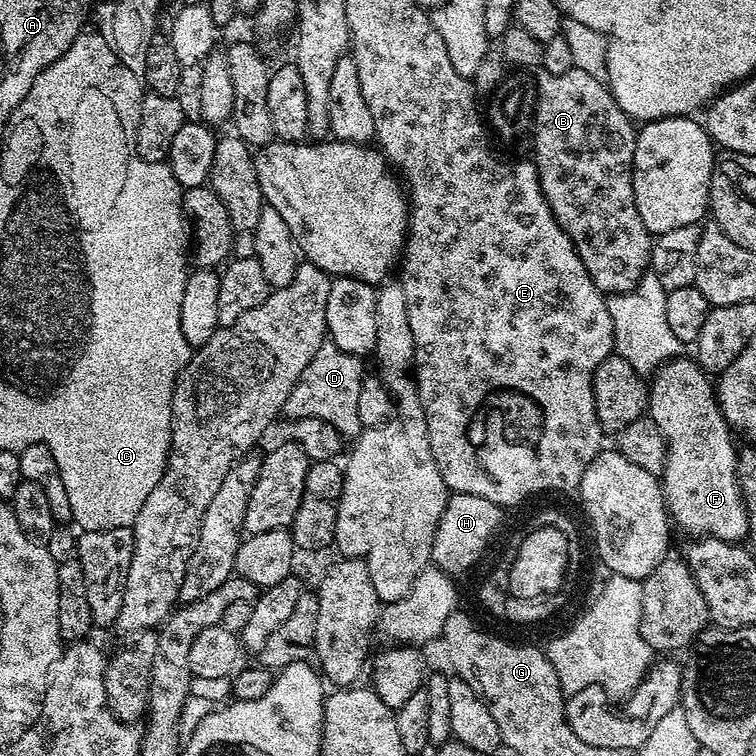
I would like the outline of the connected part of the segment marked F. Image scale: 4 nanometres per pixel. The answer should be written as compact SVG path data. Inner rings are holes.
M677 358L667 365L663 370L655 373L650 380L650 391L648 393L647 415L658 426L658 430L662 434L662 438L666 442L668 449L666 450L666 462L664 463L664 471L662 473L662 487L664 489L664 503L668 506L668 514L673 525L676 524L684 532L696 532L692 534L707 534L716 540L726 540L729 542L740 542L747 537L748 534L748 514L744 509L744 496L740 493L740 477L738 475L738 448L732 445L730 429L724 423L724 416L720 413L720 406L716 403L714 393L714 384L710 379L709 373L701 368L695 359Z

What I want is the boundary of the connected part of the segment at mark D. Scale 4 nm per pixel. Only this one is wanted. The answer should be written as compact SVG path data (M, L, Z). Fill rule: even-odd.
M325 342L309 365L297 378L293 386L291 399L304 400L299 415L301 417L316 417L330 423L337 429L341 437L355 438L360 435L362 429L358 422L358 394L366 375L365 361L355 352L340 347L339 344Z

